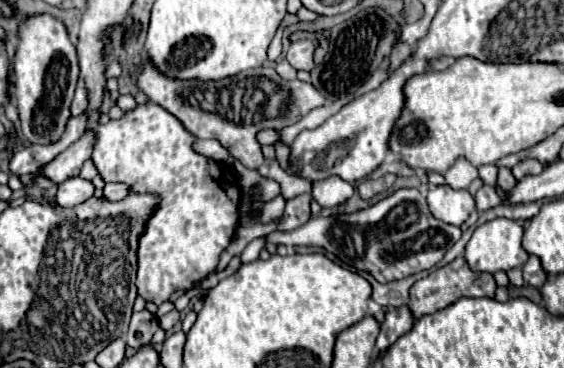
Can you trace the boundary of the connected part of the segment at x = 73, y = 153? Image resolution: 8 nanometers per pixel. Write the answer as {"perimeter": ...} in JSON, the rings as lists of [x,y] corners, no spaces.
{"perimeter":[[[87,131],[79,141],[75,141],[71,147],[67,147],[67,151],[59,153],[51,163],[47,163],[47,167],[41,167],[35,175],[21,175],[21,183],[25,187],[31,187],[31,185],[35,185],[35,179],[39,175],[43,175],[49,181],[53,181],[55,185],[59,185],[65,179],[77,177],[83,161],[87,161],[91,155],[91,147],[93,147],[93,133]]]}

